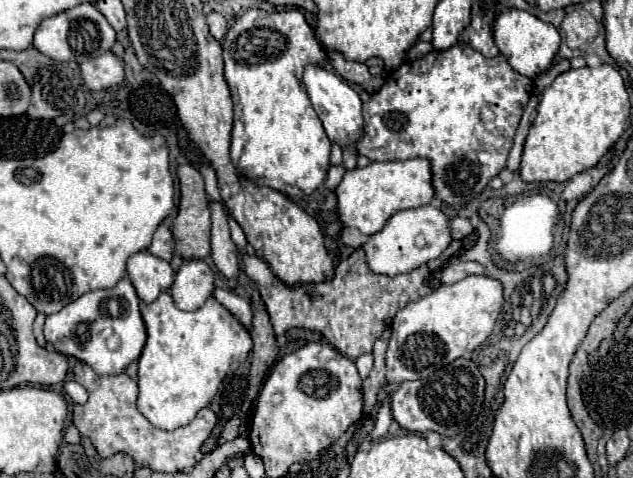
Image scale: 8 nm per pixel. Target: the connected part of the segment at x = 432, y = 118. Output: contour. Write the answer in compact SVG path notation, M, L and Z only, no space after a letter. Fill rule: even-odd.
M457 44L443 52L431 50L419 60L403 62L387 78L383 88L363 102L363 136L357 140L357 152L371 162L407 160L417 156L429 160L435 198L453 210L461 210L507 166L507 156L531 92L533 80L515 72L503 56L485 58L465 44Z

